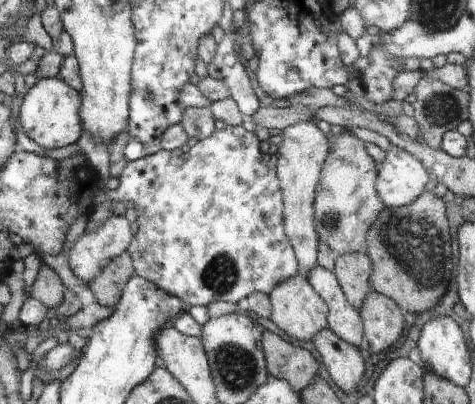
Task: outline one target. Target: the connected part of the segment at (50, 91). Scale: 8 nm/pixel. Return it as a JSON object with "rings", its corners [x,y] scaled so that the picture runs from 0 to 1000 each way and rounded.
{"rings":[[[122,191],[82,196],[59,230],[51,235],[51,252],[42,267],[42,302],[53,329],[76,356],[93,369],[118,369],[160,354],[175,329],[166,287],[171,267],[171,233],[139,210]]]}

